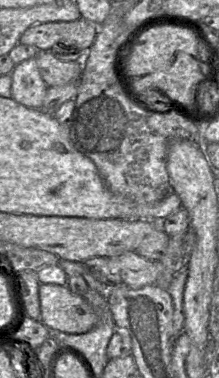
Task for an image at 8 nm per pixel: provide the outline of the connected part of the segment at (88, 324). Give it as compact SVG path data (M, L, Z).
M39 285L40 321L50 332L82 334L93 329L99 317L82 297L61 285Z

